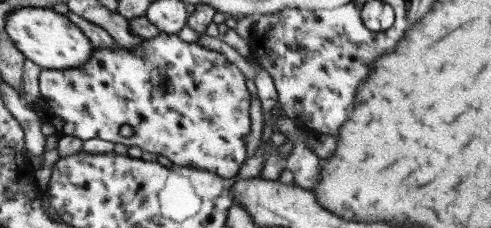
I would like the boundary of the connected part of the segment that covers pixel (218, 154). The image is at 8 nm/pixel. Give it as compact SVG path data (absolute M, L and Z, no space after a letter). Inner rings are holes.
M160 33L158 37L144 40L140 47L126 48L119 47L116 51L109 48L96 48L93 58L81 68L72 68L64 71L42 69L39 74L40 96L36 100L35 112L39 114L42 122L49 122L56 128L58 137L76 136L82 141L90 139L102 139L108 142L126 144L128 147L139 146L144 152L162 154L173 164L180 167L193 167L199 170L212 172L222 178L232 178L238 174L246 159L246 145L244 136L250 134L250 115L248 110L251 104L251 95L246 87L246 77L234 64L231 64L226 56L220 52L213 52L199 46L197 42L186 43L180 40L177 35ZM122 126L132 126L133 134L124 137L120 134Z

